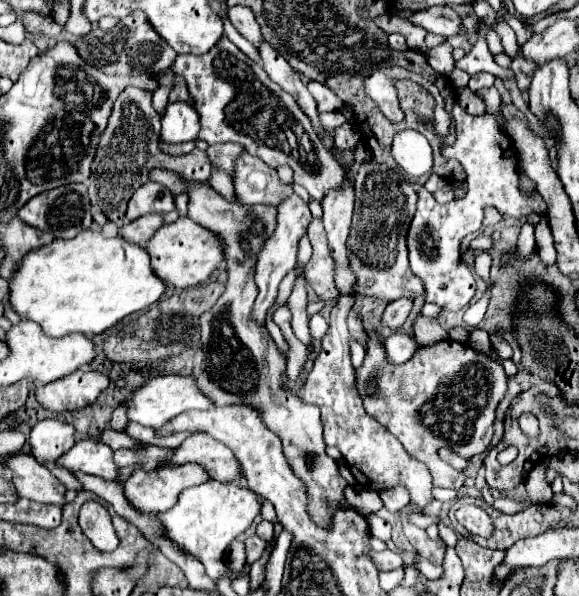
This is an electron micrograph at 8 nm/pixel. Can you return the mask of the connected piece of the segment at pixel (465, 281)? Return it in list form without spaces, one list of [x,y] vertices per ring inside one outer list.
[[[454,104],[452,114],[454,114],[454,122],[456,122],[458,140],[452,146],[443,145],[441,153],[446,159],[456,158],[456,160],[461,162],[468,175],[466,183],[470,183],[470,188],[468,188],[468,194],[462,200],[452,200],[450,204],[438,204],[428,190],[420,188],[418,190],[418,210],[416,210],[416,216],[414,216],[412,224],[410,224],[410,230],[408,230],[408,250],[410,250],[410,268],[424,282],[426,302],[432,302],[432,304],[440,306],[442,310],[456,312],[456,310],[462,310],[472,300],[474,290],[476,290],[476,280],[474,280],[472,272],[466,266],[462,268],[462,262],[460,262],[460,242],[462,242],[464,236],[468,236],[472,232],[478,232],[482,228],[484,208],[486,206],[494,206],[502,214],[510,214],[510,216],[522,218],[522,216],[528,216],[530,212],[534,212],[534,214],[544,212],[546,210],[546,204],[544,204],[542,196],[536,194],[534,198],[526,198],[518,190],[518,174],[516,174],[516,168],[512,164],[512,158],[508,158],[508,152],[504,150],[508,146],[512,150],[512,142],[498,128],[498,120],[494,116],[490,116],[490,114],[472,116],[466,110],[462,110],[458,104]]]

